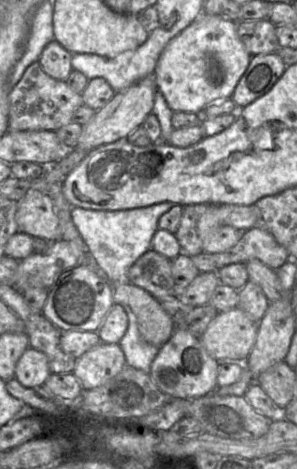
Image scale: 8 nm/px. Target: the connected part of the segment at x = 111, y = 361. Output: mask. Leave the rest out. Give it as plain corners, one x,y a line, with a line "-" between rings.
100,342
76,360
73,374
84,390
102,386
126,365
119,344

